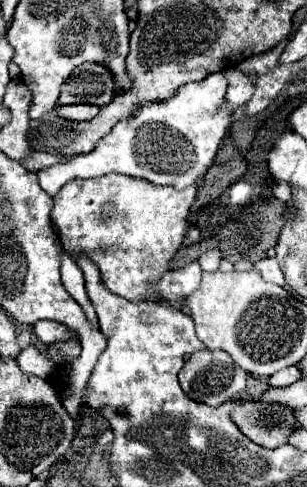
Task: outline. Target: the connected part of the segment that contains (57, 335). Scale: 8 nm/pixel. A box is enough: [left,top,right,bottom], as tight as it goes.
[33,321,79,345]

